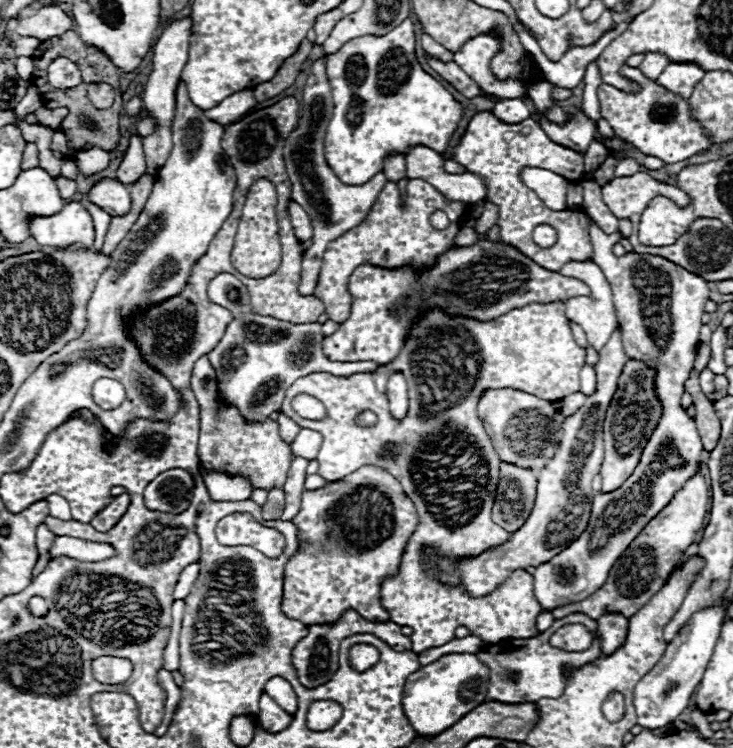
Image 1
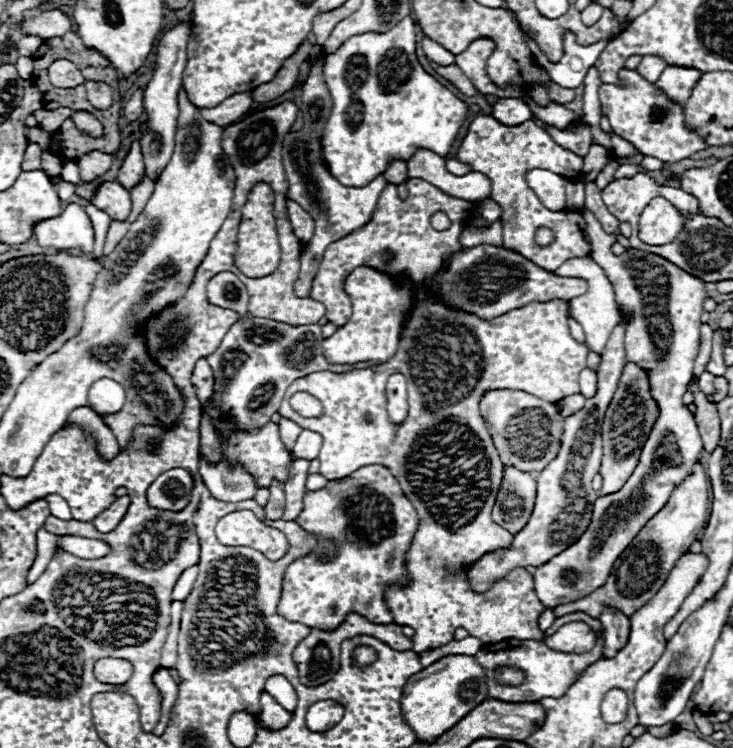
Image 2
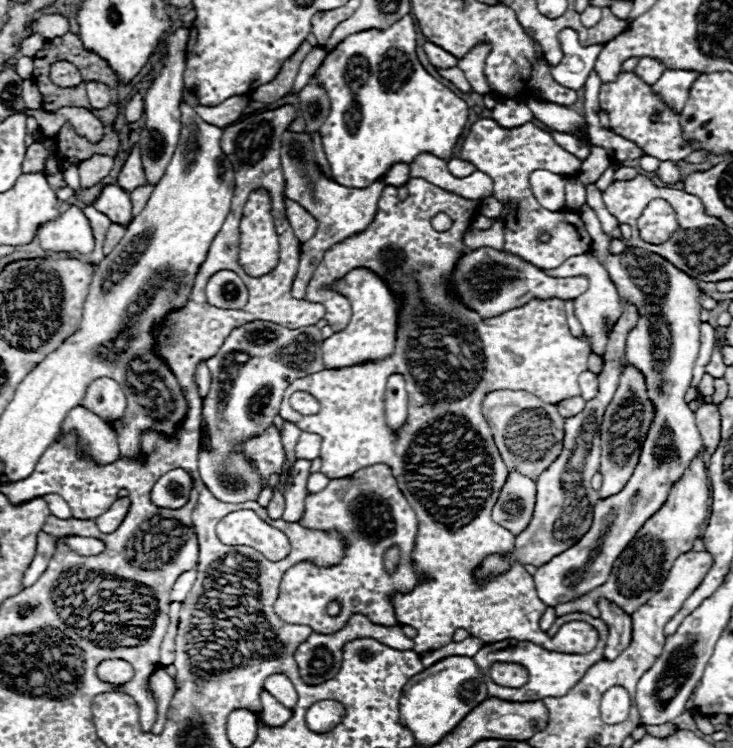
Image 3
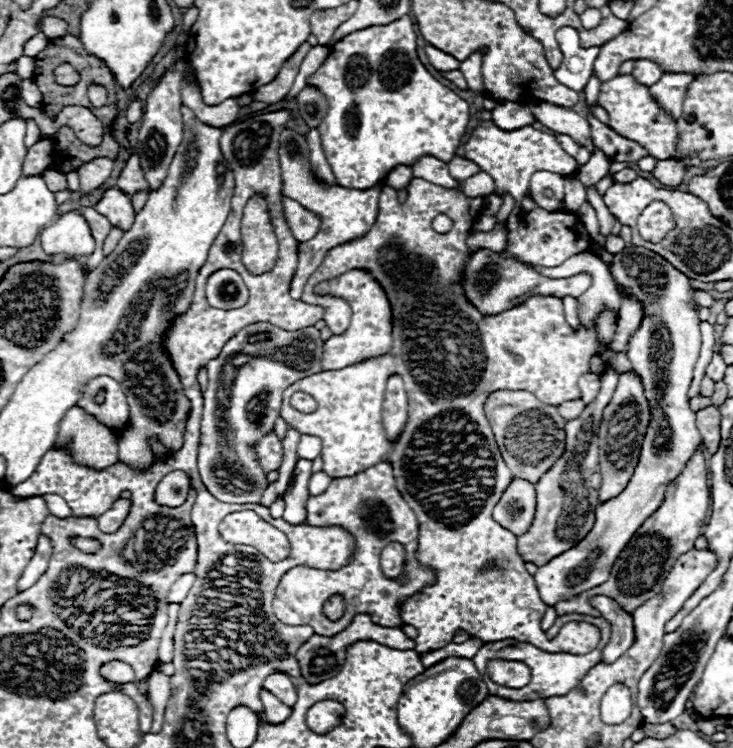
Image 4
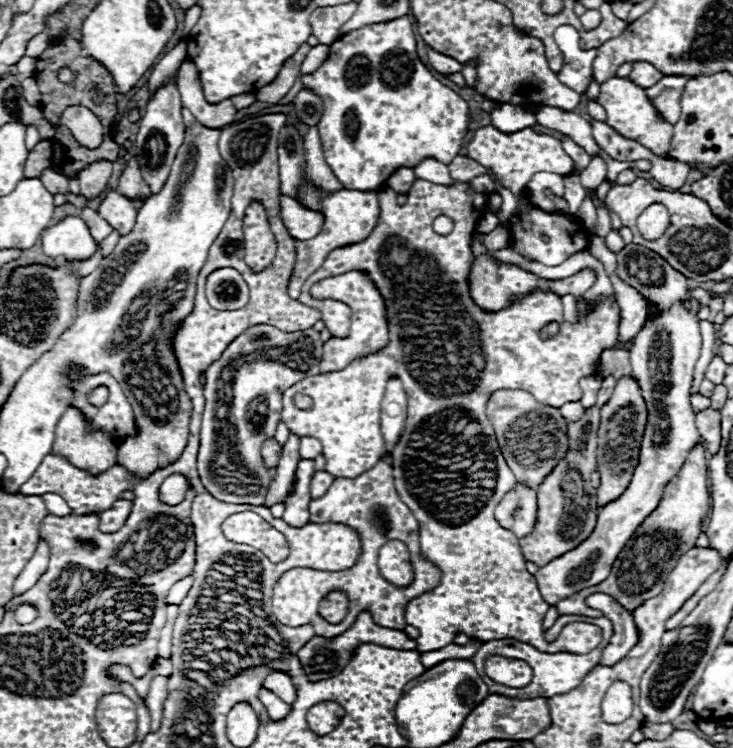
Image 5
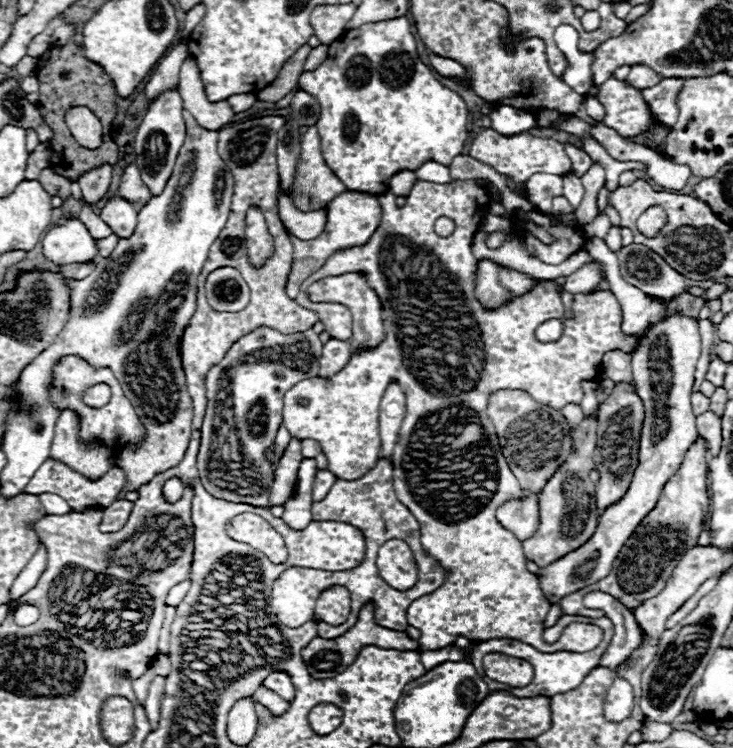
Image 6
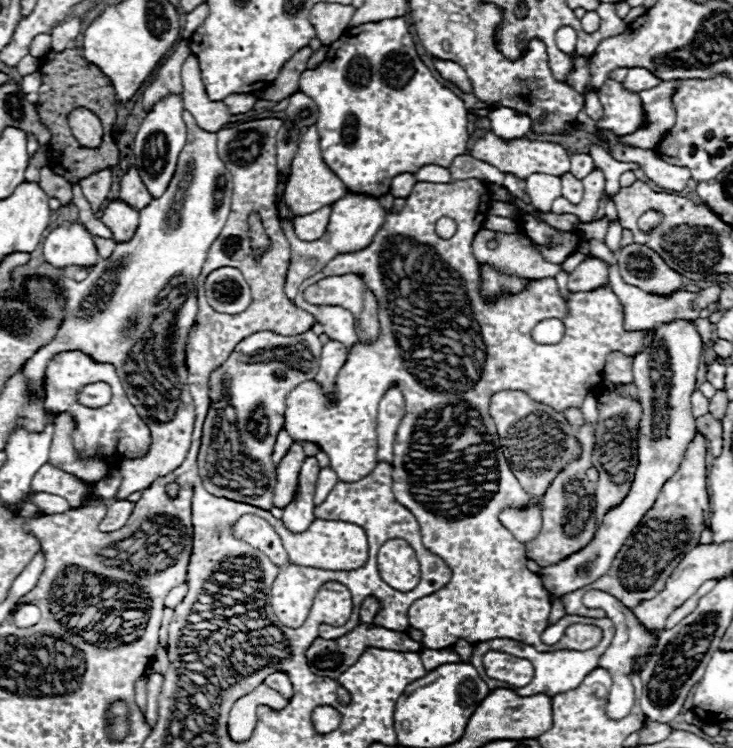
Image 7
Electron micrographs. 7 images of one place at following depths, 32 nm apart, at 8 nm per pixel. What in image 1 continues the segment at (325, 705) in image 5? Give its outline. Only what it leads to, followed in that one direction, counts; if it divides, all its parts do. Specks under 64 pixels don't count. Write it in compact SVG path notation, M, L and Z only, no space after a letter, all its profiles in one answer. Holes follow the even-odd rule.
M318 700L308 709L306 724L310 730L328 730L342 718L342 707L332 700Z

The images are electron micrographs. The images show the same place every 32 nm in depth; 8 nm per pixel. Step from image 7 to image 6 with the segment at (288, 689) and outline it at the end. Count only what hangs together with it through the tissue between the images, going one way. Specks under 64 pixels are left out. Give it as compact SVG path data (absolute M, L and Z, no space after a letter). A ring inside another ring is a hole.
M273 672L266 677L263 685L271 690L274 690L289 703L294 699L294 686L290 677L283 672Z

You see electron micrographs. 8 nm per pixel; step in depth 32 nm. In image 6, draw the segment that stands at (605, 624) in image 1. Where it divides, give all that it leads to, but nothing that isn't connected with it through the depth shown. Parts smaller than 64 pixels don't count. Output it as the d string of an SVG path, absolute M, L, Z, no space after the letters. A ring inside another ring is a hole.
M590 592L590 594L586 594L584 596L584 606L604 610L606 618L612 620L614 636L612 636L610 646L602 654L600 666L616 670L638 648L638 642L644 640L644 632L638 626L632 610L624 608L622 604L618 604L618 600L614 600L614 596L610 596L606 592Z

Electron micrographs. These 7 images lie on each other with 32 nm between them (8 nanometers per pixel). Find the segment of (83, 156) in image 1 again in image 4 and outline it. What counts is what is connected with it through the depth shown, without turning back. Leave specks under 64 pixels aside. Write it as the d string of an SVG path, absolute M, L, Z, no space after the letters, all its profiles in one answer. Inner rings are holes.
M96 158L90 164L84 164L80 168L80 190L84 194L90 194L92 190L100 188L100 182L104 182L112 172L112 162L106 158Z

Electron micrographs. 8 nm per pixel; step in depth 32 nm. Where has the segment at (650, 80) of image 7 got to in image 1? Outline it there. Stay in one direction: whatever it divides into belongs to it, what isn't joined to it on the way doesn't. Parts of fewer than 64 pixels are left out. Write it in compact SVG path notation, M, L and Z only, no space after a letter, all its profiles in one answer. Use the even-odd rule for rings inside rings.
M652 54L652 56L644 56L644 60L642 60L642 64L640 64L638 68L640 68L640 72L642 72L646 78L658 80L658 76L662 74L662 68L666 68L666 64L668 64L666 56L662 56L662 54Z

